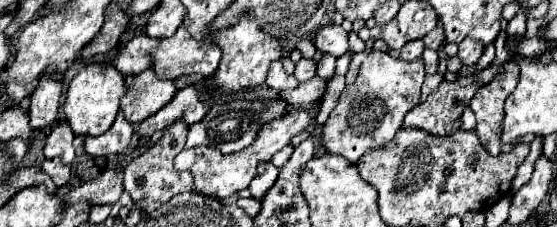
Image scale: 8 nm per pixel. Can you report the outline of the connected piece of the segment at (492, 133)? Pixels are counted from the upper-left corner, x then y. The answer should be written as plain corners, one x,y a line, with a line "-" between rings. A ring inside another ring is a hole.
523,56
505,62
503,72
489,84
481,86
471,98
471,110
477,116
477,136
489,154
501,154
501,122
503,104
519,82
519,64

